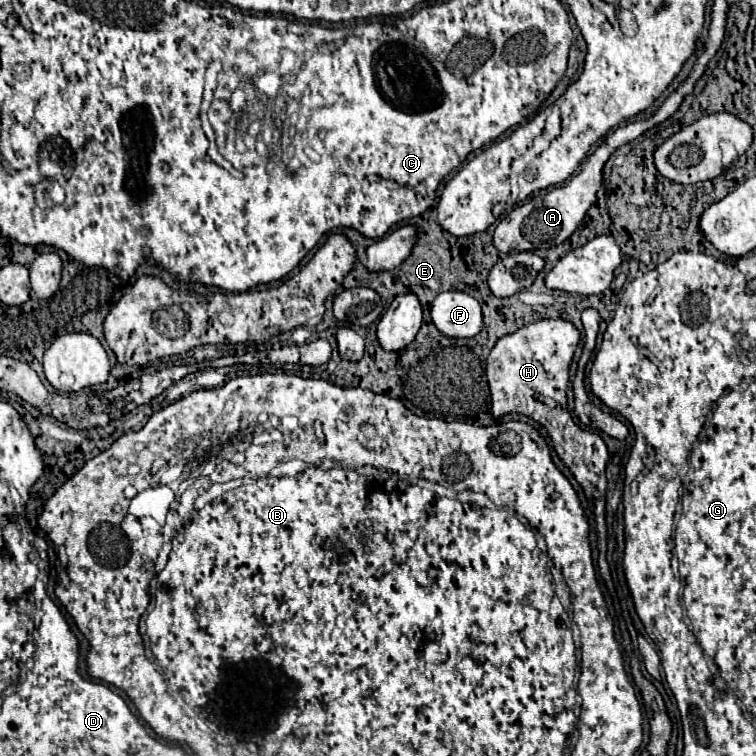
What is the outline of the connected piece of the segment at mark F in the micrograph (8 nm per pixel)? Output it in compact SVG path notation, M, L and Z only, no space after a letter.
M463 291L439 293L431 305L431 319L449 337L475 337L483 327L479 301Z

